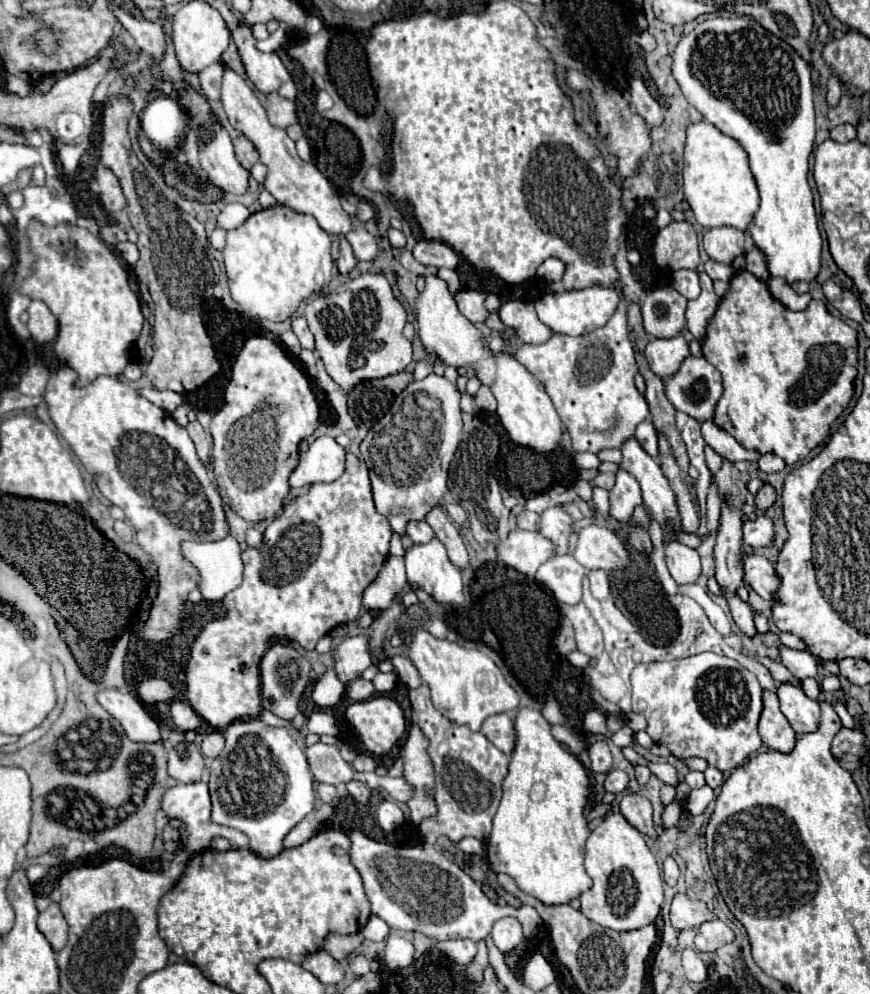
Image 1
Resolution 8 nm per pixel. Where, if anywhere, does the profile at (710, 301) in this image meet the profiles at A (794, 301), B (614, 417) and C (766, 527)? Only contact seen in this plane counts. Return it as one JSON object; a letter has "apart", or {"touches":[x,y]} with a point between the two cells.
{"A":"apart","B":"apart","C":"apart"}

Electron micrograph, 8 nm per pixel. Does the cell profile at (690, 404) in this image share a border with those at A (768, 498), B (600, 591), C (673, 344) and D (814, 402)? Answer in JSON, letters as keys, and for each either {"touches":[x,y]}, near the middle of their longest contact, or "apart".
{"A":"apart","B":"apart","C":{"touches":[678,369]},"D":{"touches":[721,381]}}

